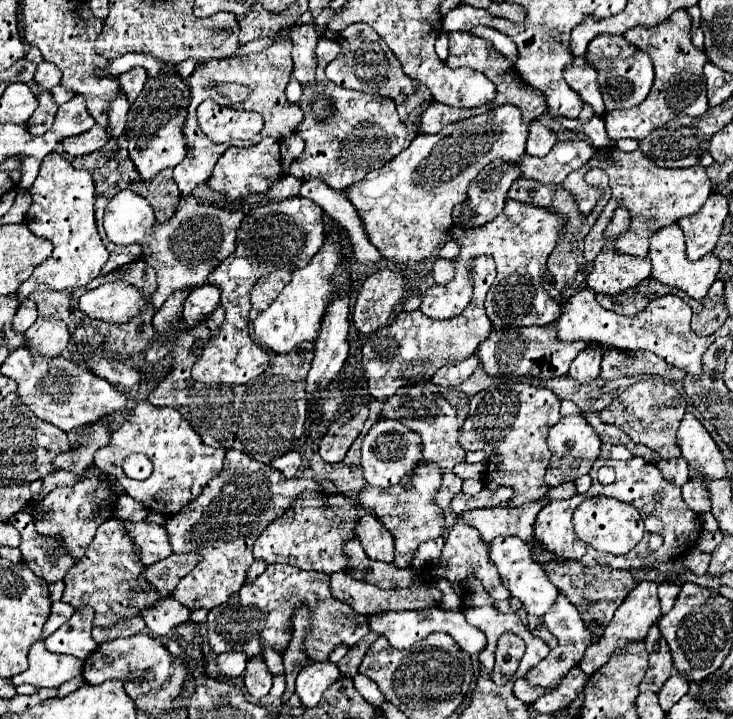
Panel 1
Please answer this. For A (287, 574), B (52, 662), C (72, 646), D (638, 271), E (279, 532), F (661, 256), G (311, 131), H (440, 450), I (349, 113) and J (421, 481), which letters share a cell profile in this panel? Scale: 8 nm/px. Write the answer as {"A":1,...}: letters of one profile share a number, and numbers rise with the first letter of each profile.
{"A":1,"B":2,"C":3,"D":4,"E":5,"F":6,"G":7,"H":8,"I":7,"J":9}

